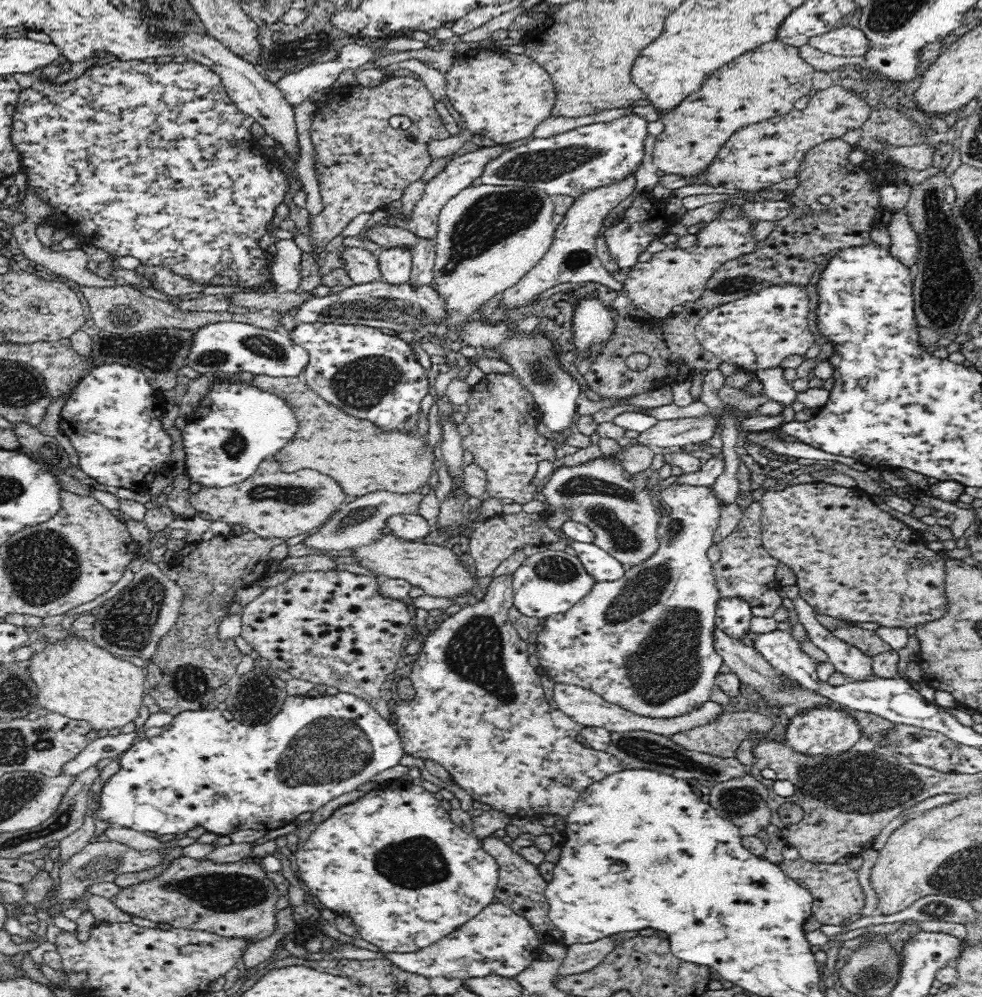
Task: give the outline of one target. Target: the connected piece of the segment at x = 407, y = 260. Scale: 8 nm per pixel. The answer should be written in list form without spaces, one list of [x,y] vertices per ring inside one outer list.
[[[394,246],[386,248],[379,255],[381,281],[386,284],[406,284],[411,277],[413,251]]]

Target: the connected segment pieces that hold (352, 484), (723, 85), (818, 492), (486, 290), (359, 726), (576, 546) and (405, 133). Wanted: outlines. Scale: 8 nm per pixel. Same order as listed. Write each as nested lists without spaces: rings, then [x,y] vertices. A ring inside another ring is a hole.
[[[258,374],[252,386],[259,390],[276,394],[282,398],[296,414],[300,428],[296,442],[312,444],[286,444],[274,458],[282,462],[282,470],[296,472],[302,468],[318,470],[326,476],[332,476],[345,494],[362,496],[376,490],[388,490],[393,493],[414,493],[428,484],[434,473],[434,450],[428,446],[427,439],[416,433],[384,432],[378,430],[372,422],[352,418],[336,406],[326,403],[320,395],[313,392],[303,377],[274,377]]]
[[[776,39],[734,58],[729,64],[711,72],[694,94],[689,94],[675,109],[661,116],[664,129],[656,137],[654,143],[653,164],[656,164],[658,170],[662,170],[665,175],[679,174],[684,178],[698,176],[700,172],[704,172],[712,164],[724,142],[739,128],[764,119],[788,114],[794,109],[794,102],[812,90],[814,70],[812,65],[800,57],[798,48],[786,46]]]
[[[826,482],[796,484],[774,491],[764,490],[761,498],[761,530],[764,549],[796,574],[799,597],[816,613],[849,622],[877,622],[880,627],[912,628],[942,618],[948,612],[944,592],[945,561],[928,549],[920,532],[907,527],[881,510],[860,488],[834,486]]]
[[[481,184],[479,186],[469,186],[461,190],[456,196],[450,198],[448,203],[442,208],[438,217],[438,228],[435,236],[436,258],[435,265],[433,266],[433,283],[435,283],[435,289],[438,291],[440,298],[444,299],[445,312],[447,315],[441,322],[440,326],[436,326],[435,329],[430,329],[429,338],[433,342],[439,343],[440,340],[446,340],[444,335],[447,329],[456,330],[458,326],[471,320],[472,315],[477,315],[480,308],[484,306],[496,294],[503,293],[507,288],[514,286],[516,282],[520,280],[529,270],[532,270],[536,263],[546,254],[548,248],[550,248],[552,239],[554,238],[554,232],[557,229],[552,224],[552,216],[554,216],[555,207],[553,201],[550,199],[550,195],[545,194],[541,190],[534,189],[533,187],[518,187],[518,186],[494,186]]]
[[[339,691],[334,695],[323,693],[319,697],[308,695],[288,695],[280,712],[266,724],[242,724],[234,719],[227,720],[219,709],[214,710],[184,710],[176,714],[169,730],[164,730],[160,736],[148,738],[142,736],[134,742],[132,747],[121,754],[118,758],[120,770],[108,778],[100,790],[98,808],[93,818],[100,818],[110,825],[131,828],[138,832],[156,832],[157,834],[182,834],[195,826],[203,826],[208,832],[226,836],[238,830],[266,830],[272,834],[282,832],[291,827],[295,818],[302,812],[314,812],[320,806],[328,804],[330,800],[356,790],[360,784],[370,782],[376,774],[384,770],[392,770],[392,766],[400,764],[400,758],[404,754],[398,731],[386,718],[382,718],[374,706],[359,696]]]
[[[572,542],[570,551],[575,551],[586,572],[595,582],[614,582],[625,573],[623,564],[614,556],[593,543]]]
[[[390,76],[389,79],[372,88],[362,85],[332,88],[326,100],[318,106],[316,116],[312,118],[311,143],[315,151],[315,175],[319,182],[322,203],[324,203],[323,211],[311,216],[307,229],[310,244],[315,252],[313,257],[320,260],[318,256],[326,252],[326,244],[332,238],[336,238],[358,214],[372,213],[391,204],[398,204],[404,189],[412,182],[420,180],[432,162],[432,157],[428,153],[428,142],[442,140],[449,136],[450,133],[436,111],[435,98],[418,76]],[[396,115],[410,118],[412,128],[394,130],[389,120]],[[409,136],[412,136],[413,141],[408,139]],[[336,156],[338,158],[356,156],[356,160],[336,160]]]

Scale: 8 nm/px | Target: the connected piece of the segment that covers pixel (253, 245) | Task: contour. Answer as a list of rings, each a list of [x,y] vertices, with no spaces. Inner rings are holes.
[[[172,58],[170,64],[144,64],[140,60],[114,60],[104,66],[92,66],[84,73],[66,83],[52,85],[40,81],[20,90],[14,114],[12,114],[12,143],[16,152],[23,158],[23,172],[27,184],[37,192],[43,202],[52,207],[54,226],[64,228],[75,236],[82,246],[98,246],[114,255],[134,256],[142,265],[168,267],[176,274],[182,275],[204,286],[241,286],[258,289],[260,286],[273,286],[271,269],[267,265],[266,250],[260,249],[258,242],[266,234],[266,226],[274,216],[274,210],[284,201],[289,184],[286,175],[279,169],[279,163],[263,154],[257,140],[250,133],[250,126],[255,120],[248,117],[231,101],[220,75],[206,66],[192,60]]]

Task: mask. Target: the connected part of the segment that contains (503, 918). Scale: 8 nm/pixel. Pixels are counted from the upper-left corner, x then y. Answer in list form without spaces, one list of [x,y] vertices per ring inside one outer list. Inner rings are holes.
[[[490,904],[475,918],[459,926],[448,937],[431,946],[410,953],[384,953],[386,959],[402,970],[422,974],[426,978],[480,978],[500,975],[512,978],[532,961],[539,959],[539,936],[531,923],[504,904]]]

